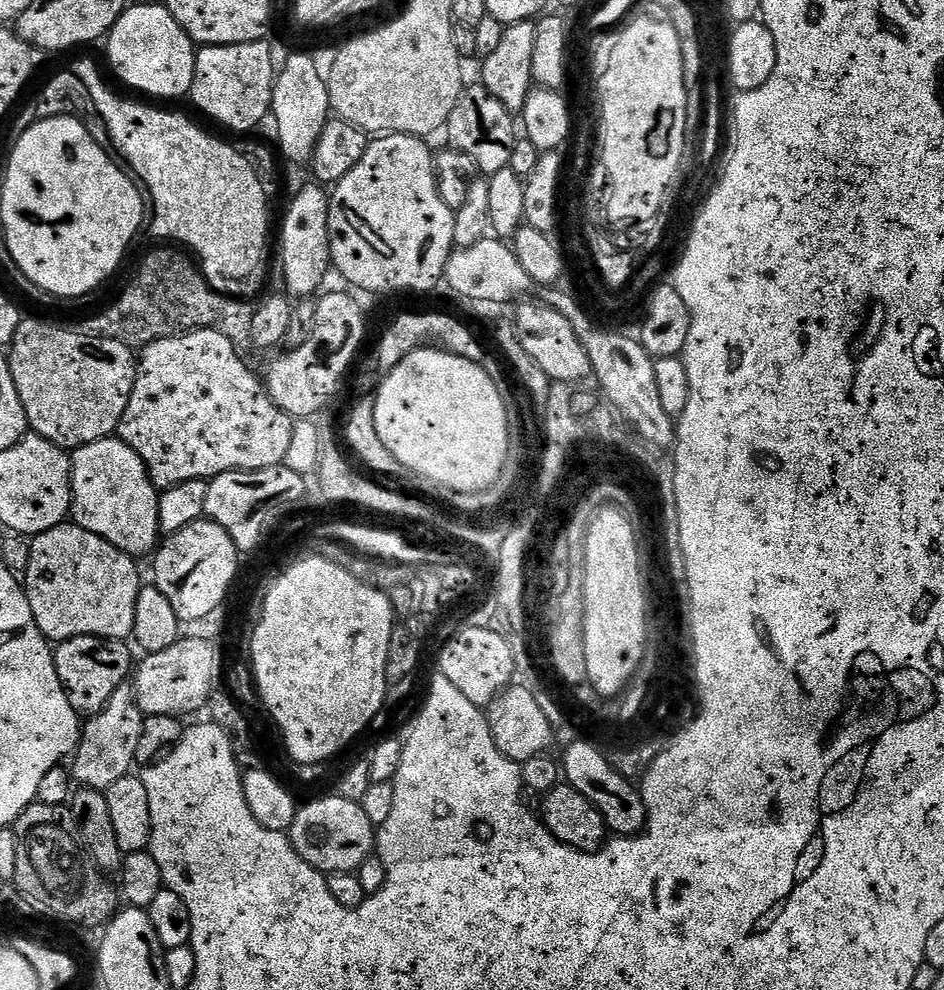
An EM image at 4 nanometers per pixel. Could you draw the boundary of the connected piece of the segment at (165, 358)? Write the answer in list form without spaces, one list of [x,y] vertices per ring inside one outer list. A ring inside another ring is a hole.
[[[219,327],[197,328],[195,332],[185,332],[183,336],[171,336],[165,340],[155,340],[139,353],[136,366],[136,381],[134,390],[130,394],[130,402],[126,406],[126,414],[122,414],[118,429],[119,439],[125,440],[133,450],[142,458],[146,466],[149,478],[157,489],[163,490],[170,486],[178,486],[182,482],[191,480],[211,480],[212,477],[223,472],[249,472],[250,470],[262,470],[270,466],[278,466],[284,463],[286,453],[290,451],[290,434],[294,420],[280,409],[273,401],[272,395],[268,393],[265,381],[260,380],[248,369],[246,361],[240,357],[238,349],[232,345],[232,340],[226,333],[220,332]]]

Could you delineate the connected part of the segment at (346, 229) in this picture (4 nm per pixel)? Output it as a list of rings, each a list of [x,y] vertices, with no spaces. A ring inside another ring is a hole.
[[[384,134],[373,139],[368,145],[366,154],[362,154],[362,162],[346,174],[331,189],[328,202],[328,225],[330,226],[330,254],[332,255],[332,267],[336,268],[349,280],[351,287],[360,287],[362,290],[373,294],[379,292],[424,292],[437,283],[443,281],[446,262],[454,251],[454,222],[456,221],[454,210],[442,202],[436,185],[436,166],[434,163],[433,149],[428,149],[423,139],[418,136],[401,136],[399,134]]]

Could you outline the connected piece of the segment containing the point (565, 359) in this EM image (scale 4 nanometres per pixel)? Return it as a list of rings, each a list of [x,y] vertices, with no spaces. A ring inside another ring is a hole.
[[[539,298],[521,299],[515,308],[514,327],[516,337],[522,342],[522,350],[526,350],[530,358],[534,358],[534,362],[545,372],[549,381],[575,382],[574,380],[589,379],[592,376],[590,358],[586,358],[586,350],[565,316],[558,314],[558,310]]]

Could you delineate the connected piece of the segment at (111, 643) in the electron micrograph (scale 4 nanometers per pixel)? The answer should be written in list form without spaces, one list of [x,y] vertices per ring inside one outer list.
[[[76,636],[57,643],[54,648],[58,678],[74,706],[74,710],[91,718],[105,708],[115,692],[125,687],[124,679],[134,672],[132,652],[123,640],[107,640],[101,636]]]

